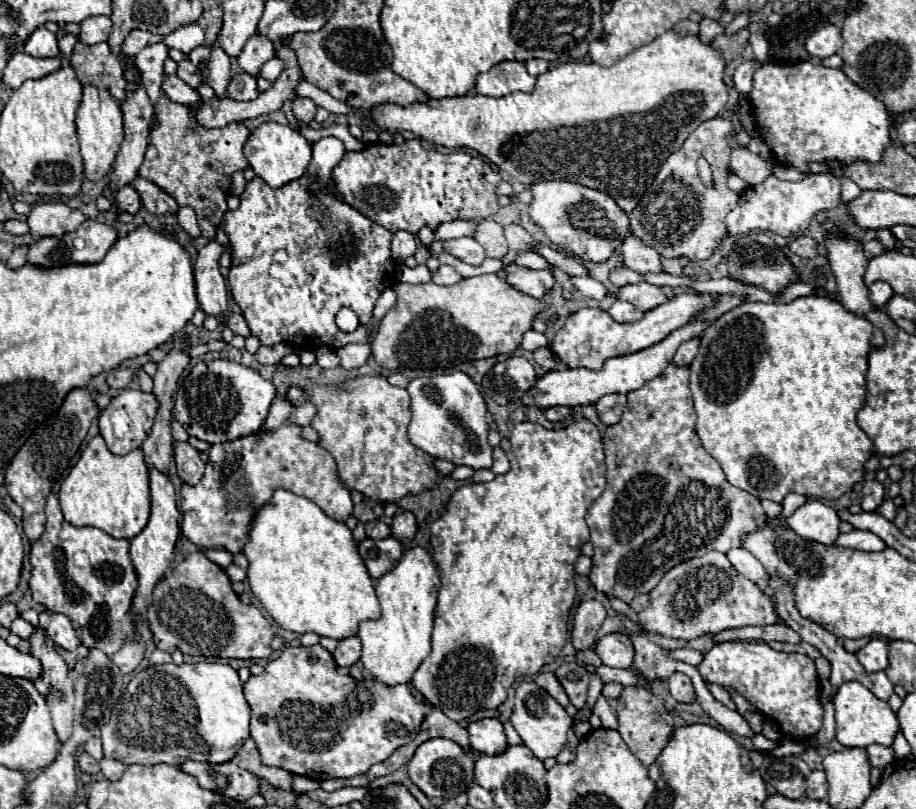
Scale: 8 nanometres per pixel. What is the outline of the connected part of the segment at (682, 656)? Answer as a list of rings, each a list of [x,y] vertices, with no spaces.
[[[674,649],[674,651],[670,651],[670,657],[674,661],[684,661],[684,663],[690,663],[690,665],[698,665],[704,655],[700,651],[694,651],[694,649]]]

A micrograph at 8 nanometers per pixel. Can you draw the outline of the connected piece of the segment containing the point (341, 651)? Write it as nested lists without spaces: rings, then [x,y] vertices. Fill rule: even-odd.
[[[348,637],[348,639],[342,639],[338,643],[338,649],[332,655],[334,655],[334,661],[340,667],[352,667],[360,661],[360,653],[362,653],[360,639],[358,637]]]

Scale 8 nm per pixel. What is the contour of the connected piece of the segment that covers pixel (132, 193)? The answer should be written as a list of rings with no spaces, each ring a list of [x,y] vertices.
[[[126,185],[124,189],[120,189],[116,195],[116,201],[118,201],[118,207],[122,211],[128,211],[128,213],[136,213],[142,207],[140,195],[132,185]]]

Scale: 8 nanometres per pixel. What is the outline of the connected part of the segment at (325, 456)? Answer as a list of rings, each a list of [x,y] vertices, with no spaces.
[[[284,421],[278,429],[268,433],[252,433],[250,437],[238,437],[234,441],[224,441],[210,445],[206,451],[206,473],[198,485],[186,485],[182,483],[182,533],[200,549],[226,549],[232,553],[238,553],[246,541],[248,531],[254,515],[262,505],[266,505],[276,489],[292,489],[296,495],[308,497],[314,501],[328,517],[336,521],[344,521],[352,515],[352,497],[346,485],[340,481],[336,461],[326,449],[322,449],[318,443],[306,441],[300,435],[300,425],[294,425],[292,421]]]

